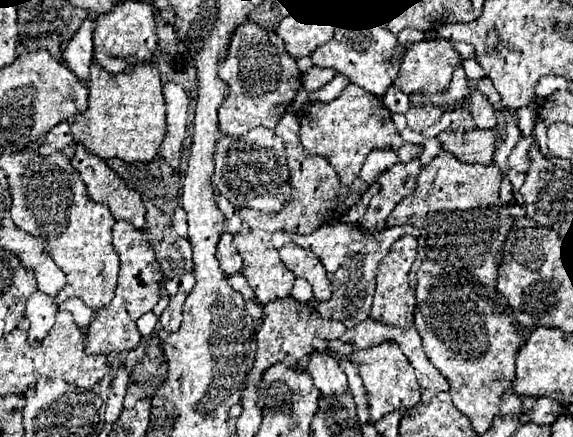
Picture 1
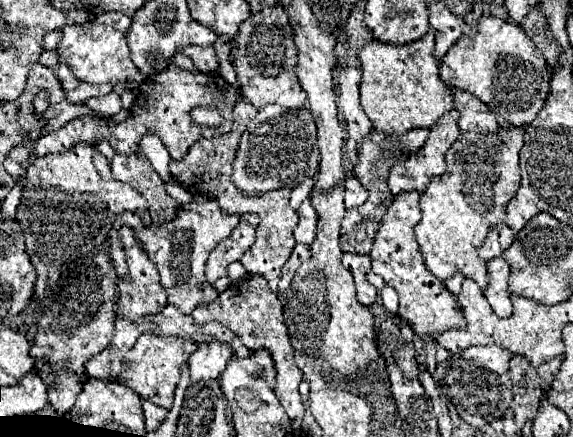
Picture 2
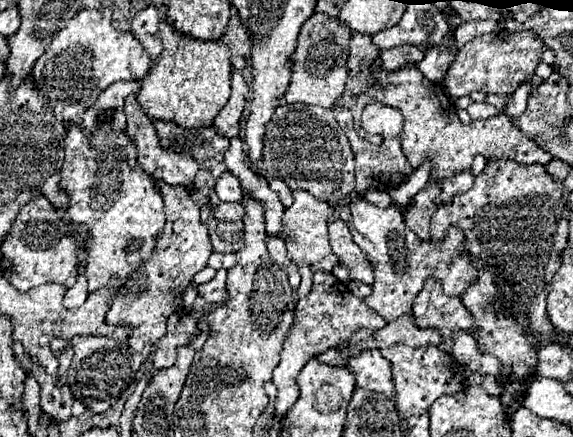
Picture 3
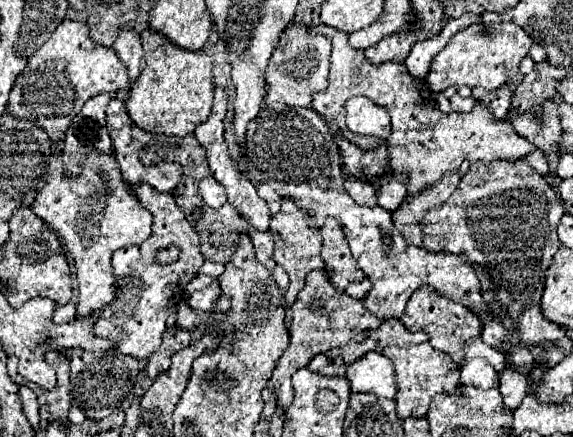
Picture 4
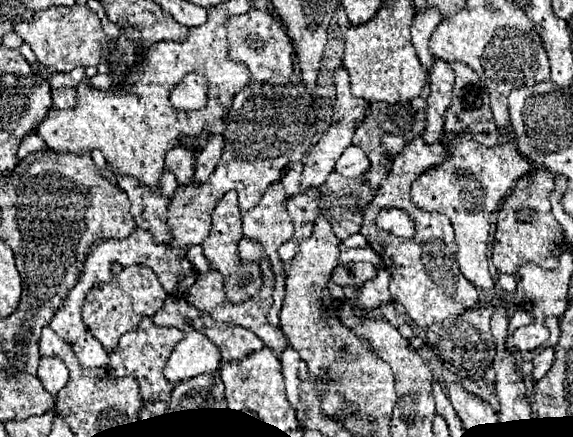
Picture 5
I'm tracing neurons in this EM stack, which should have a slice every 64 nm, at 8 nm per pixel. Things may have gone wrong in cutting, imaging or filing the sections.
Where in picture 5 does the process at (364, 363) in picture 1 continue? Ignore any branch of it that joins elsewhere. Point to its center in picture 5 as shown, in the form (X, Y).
(142, 353)

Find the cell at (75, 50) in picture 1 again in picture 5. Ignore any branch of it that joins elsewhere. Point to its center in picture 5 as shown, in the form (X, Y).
(425, 21)

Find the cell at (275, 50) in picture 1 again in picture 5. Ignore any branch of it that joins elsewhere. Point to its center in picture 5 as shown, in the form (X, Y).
(256, 40)

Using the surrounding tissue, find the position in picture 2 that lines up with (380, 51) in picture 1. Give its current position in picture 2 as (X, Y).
(144, 32)

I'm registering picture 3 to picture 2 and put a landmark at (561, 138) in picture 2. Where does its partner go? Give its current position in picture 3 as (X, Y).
(26, 123)

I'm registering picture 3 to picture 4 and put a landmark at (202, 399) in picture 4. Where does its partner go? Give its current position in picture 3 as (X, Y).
(204, 393)

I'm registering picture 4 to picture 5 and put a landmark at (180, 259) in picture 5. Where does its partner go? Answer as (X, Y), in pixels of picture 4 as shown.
(383, 282)

